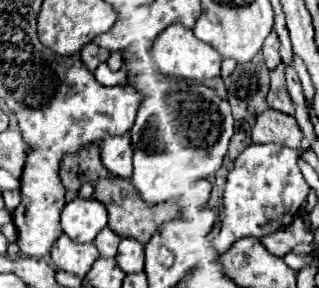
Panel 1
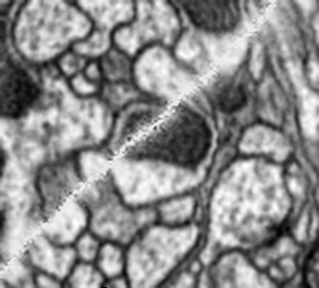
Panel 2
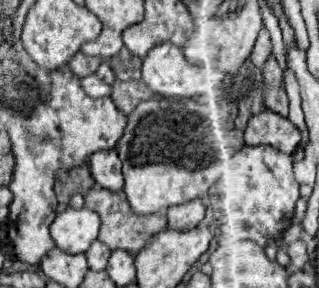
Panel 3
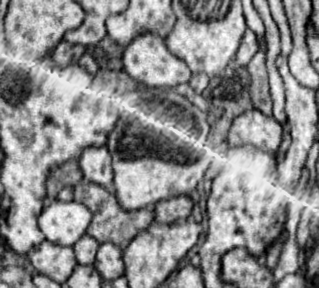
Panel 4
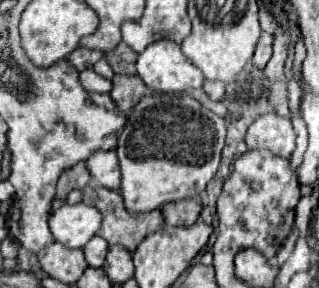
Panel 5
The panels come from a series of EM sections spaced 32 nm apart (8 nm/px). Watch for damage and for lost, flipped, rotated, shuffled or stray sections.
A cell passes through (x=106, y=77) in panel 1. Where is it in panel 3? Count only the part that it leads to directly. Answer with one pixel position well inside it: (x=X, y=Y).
(x=95, y=88)

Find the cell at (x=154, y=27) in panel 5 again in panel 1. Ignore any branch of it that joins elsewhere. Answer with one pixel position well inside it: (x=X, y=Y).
(x=177, y=2)

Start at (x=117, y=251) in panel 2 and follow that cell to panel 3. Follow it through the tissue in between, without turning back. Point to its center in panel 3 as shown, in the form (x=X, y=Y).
(x=121, y=268)

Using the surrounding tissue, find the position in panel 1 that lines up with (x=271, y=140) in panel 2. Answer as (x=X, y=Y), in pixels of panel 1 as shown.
(x=286, y=126)

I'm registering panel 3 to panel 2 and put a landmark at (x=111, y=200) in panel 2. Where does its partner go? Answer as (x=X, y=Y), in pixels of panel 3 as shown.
(x=121, y=207)

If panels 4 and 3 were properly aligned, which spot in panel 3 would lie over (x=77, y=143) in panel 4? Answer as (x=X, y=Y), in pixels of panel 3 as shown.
(x=87, y=150)

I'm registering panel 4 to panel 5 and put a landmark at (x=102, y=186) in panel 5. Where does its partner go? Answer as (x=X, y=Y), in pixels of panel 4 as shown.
(x=92, y=185)

